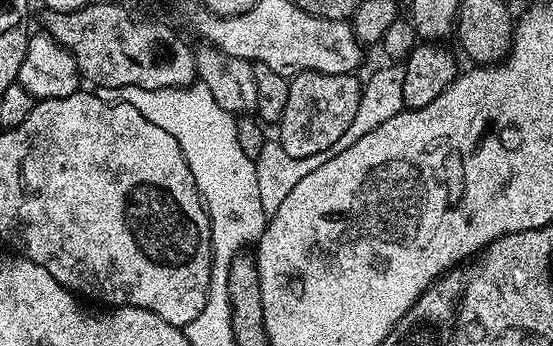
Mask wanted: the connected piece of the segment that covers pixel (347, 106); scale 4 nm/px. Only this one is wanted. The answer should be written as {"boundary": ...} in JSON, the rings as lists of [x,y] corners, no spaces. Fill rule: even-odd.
{"boundary":[[[303,70],[289,81],[289,100],[285,100],[285,112],[277,124],[277,141],[294,158],[313,160],[319,154],[334,151],[337,140],[345,136],[345,128],[353,124],[353,116],[357,116],[357,104],[361,104],[363,87],[355,74],[322,74],[312,70]]]}

